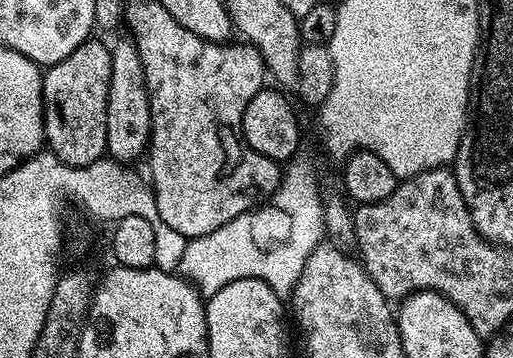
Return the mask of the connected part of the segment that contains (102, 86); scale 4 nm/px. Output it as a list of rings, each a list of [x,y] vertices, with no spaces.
[[[88,40],[81,43],[65,60],[46,67],[43,74],[43,132],[50,153],[56,154],[67,166],[93,164],[107,154],[107,101],[111,75],[111,46],[108,43]]]

